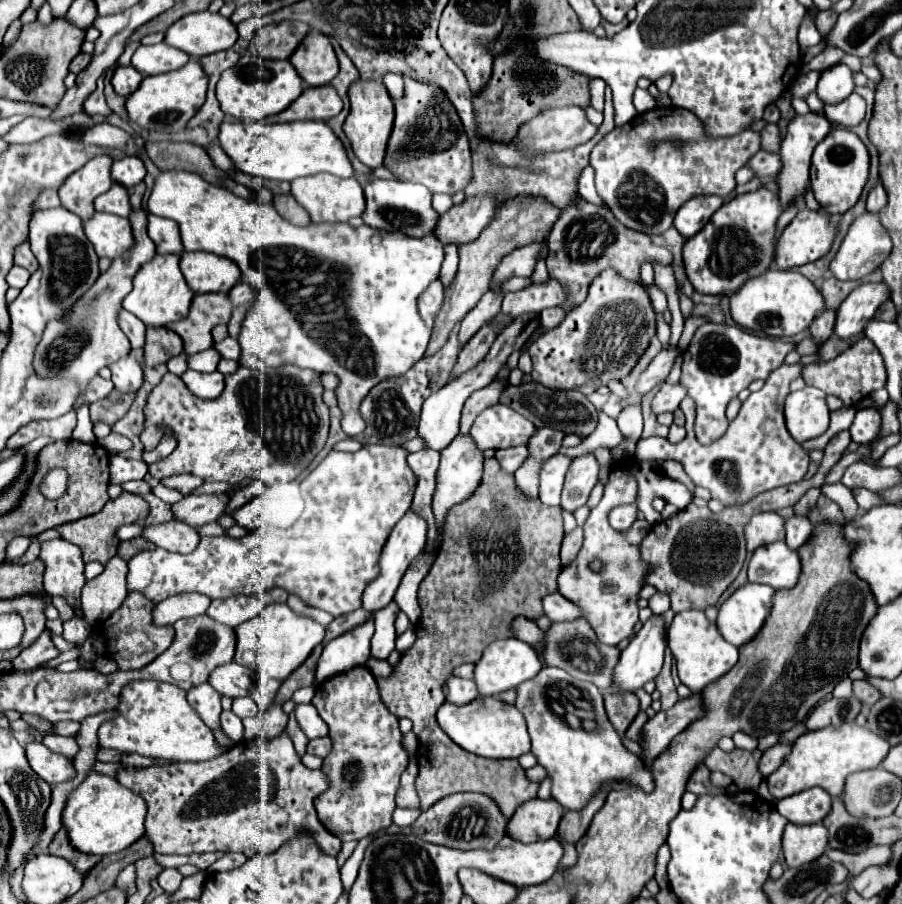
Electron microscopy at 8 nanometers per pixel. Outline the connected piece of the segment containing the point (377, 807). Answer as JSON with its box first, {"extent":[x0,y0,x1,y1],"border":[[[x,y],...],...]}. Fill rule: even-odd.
{"extent":[312,666,408,842],"border":[[[356,666],[316,686],[312,698],[320,718],[330,728],[332,754],[324,760],[330,790],[316,798],[320,822],[342,842],[362,840],[392,824],[400,776],[408,766],[408,754],[400,744],[398,718],[380,700],[378,684],[366,666]]]}

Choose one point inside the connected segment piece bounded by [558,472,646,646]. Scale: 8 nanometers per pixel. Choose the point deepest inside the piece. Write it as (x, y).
(608, 598)

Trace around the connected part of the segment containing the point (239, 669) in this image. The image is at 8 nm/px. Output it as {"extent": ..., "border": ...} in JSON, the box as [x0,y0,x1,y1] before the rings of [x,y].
{"extent":[208,662,254,700],"border":[[[230,662],[216,668],[210,674],[208,682],[220,696],[228,696],[234,700],[234,698],[242,698],[250,694],[252,684],[254,684],[254,674],[246,666]]]}

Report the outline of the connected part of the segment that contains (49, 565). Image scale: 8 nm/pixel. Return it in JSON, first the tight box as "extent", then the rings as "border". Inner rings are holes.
{"extent":[40,540,86,610],"border":[[[48,540],[42,544],[40,560],[46,564],[44,590],[50,596],[62,596],[74,610],[80,608],[80,590],[86,584],[80,550],[70,542]]]}

